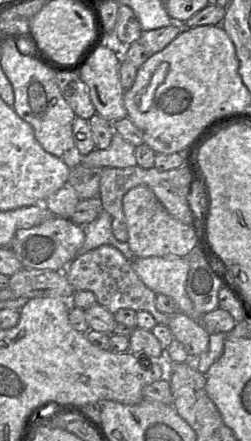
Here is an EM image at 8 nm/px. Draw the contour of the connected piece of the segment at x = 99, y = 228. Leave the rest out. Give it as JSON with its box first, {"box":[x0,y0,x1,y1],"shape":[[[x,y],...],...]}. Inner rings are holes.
{"box":[80,210,136,261],"shape":[[[102,210],[97,219],[90,224],[83,226],[85,231],[85,241],[80,253],[86,253],[102,245],[111,245],[117,248],[129,261],[136,258],[127,242],[120,242],[115,238],[111,227],[111,216]]]}

